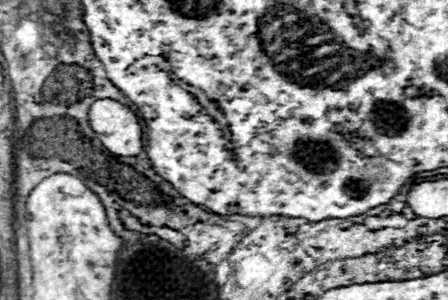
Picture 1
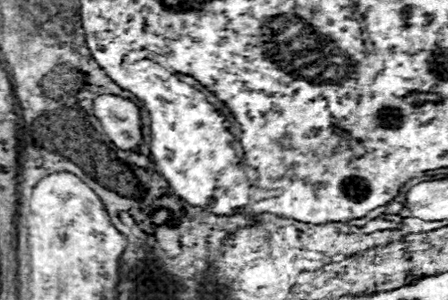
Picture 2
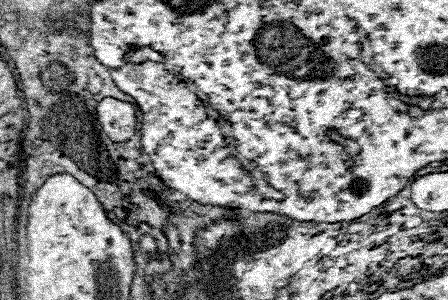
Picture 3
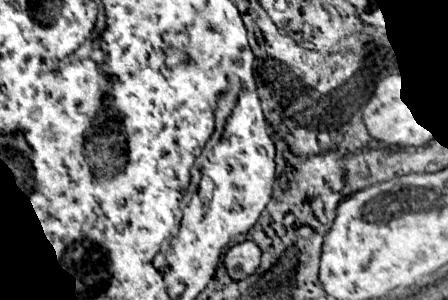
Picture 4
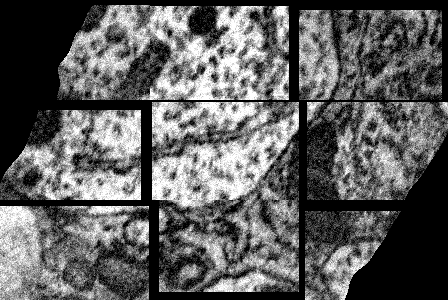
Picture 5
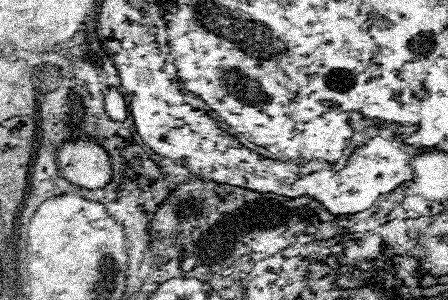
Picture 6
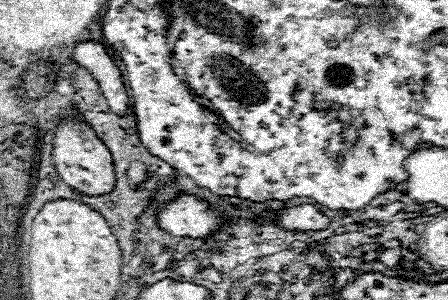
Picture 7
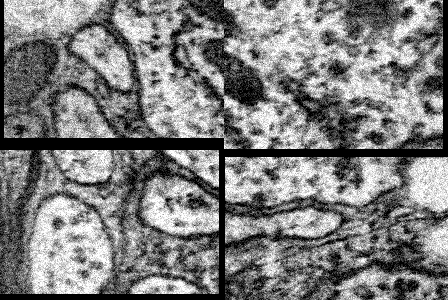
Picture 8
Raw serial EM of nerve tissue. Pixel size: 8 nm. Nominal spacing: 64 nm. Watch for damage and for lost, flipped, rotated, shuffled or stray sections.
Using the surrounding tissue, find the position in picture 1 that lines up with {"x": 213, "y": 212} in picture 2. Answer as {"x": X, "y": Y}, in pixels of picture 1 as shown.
{"x": 213, "y": 207}

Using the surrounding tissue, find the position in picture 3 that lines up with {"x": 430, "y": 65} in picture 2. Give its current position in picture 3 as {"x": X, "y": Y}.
{"x": 427, "y": 66}

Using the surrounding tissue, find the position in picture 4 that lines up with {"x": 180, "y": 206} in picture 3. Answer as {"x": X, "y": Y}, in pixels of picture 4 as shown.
{"x": 289, "y": 161}

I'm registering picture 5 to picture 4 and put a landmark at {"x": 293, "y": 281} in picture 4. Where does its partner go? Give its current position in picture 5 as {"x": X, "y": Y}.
{"x": 170, "y": 276}

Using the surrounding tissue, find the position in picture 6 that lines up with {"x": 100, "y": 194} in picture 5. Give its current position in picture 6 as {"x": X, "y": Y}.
{"x": 134, "y": 64}

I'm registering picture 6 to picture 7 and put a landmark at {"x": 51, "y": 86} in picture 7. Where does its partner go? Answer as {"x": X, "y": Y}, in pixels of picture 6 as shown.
{"x": 52, "y": 84}

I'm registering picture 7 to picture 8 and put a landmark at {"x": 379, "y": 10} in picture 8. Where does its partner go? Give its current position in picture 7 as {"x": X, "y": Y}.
{"x": 380, "y": 14}

